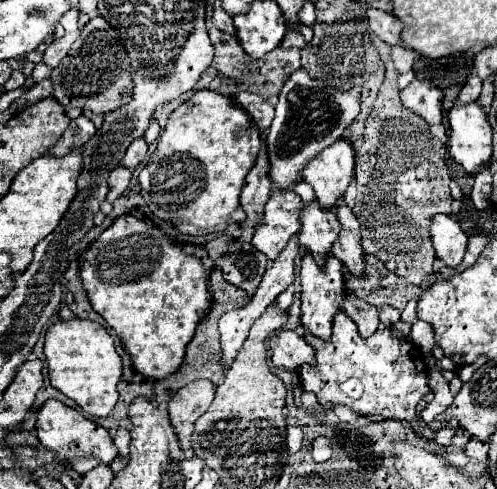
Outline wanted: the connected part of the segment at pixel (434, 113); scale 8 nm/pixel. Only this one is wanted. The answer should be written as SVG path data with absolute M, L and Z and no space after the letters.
M413 80L405 90L401 90L401 102L411 112L419 114L429 126L435 126L443 120L441 116L441 90L425 80Z

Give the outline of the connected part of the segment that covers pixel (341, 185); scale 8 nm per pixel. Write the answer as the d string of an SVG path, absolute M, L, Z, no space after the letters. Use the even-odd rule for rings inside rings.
M341 138L329 148L321 150L301 170L301 178L315 190L317 200L325 208L333 208L341 198L353 176L353 148Z

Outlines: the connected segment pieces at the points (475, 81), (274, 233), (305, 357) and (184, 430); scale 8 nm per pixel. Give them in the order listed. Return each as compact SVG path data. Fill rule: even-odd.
M469 76L469 80L465 82L461 94L459 94L459 102L461 104L467 104L467 102L473 102L477 100L481 94L481 78L479 76Z
M277 190L267 200L263 222L257 224L251 242L269 260L275 260L289 238L299 232L301 224L297 224L297 208L301 208L301 196L293 190Z
M279 330L269 338L271 360L275 366L297 370L301 364L313 364L315 350L295 330Z
M195 380L183 386L173 398L169 400L169 418L175 430L175 436L183 450L189 450L191 432L195 420L207 412L215 396L215 384L209 380Z

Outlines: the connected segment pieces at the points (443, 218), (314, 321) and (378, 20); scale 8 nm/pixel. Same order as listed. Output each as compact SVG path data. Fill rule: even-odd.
M435 214L431 218L429 232L437 258L443 260L447 266L455 268L467 248L467 234L461 230L459 222L447 214Z
M309 250L301 256L301 322L305 328L309 328L315 336L319 338L329 338L331 336L331 322L335 312L341 308L341 300L345 298L343 294L343 264L333 256L325 256L325 266L319 266Z
M369 8L367 10L367 20L369 20L369 28L387 44L401 44L399 34L401 34L401 22L391 16L391 12L383 12L377 8Z

